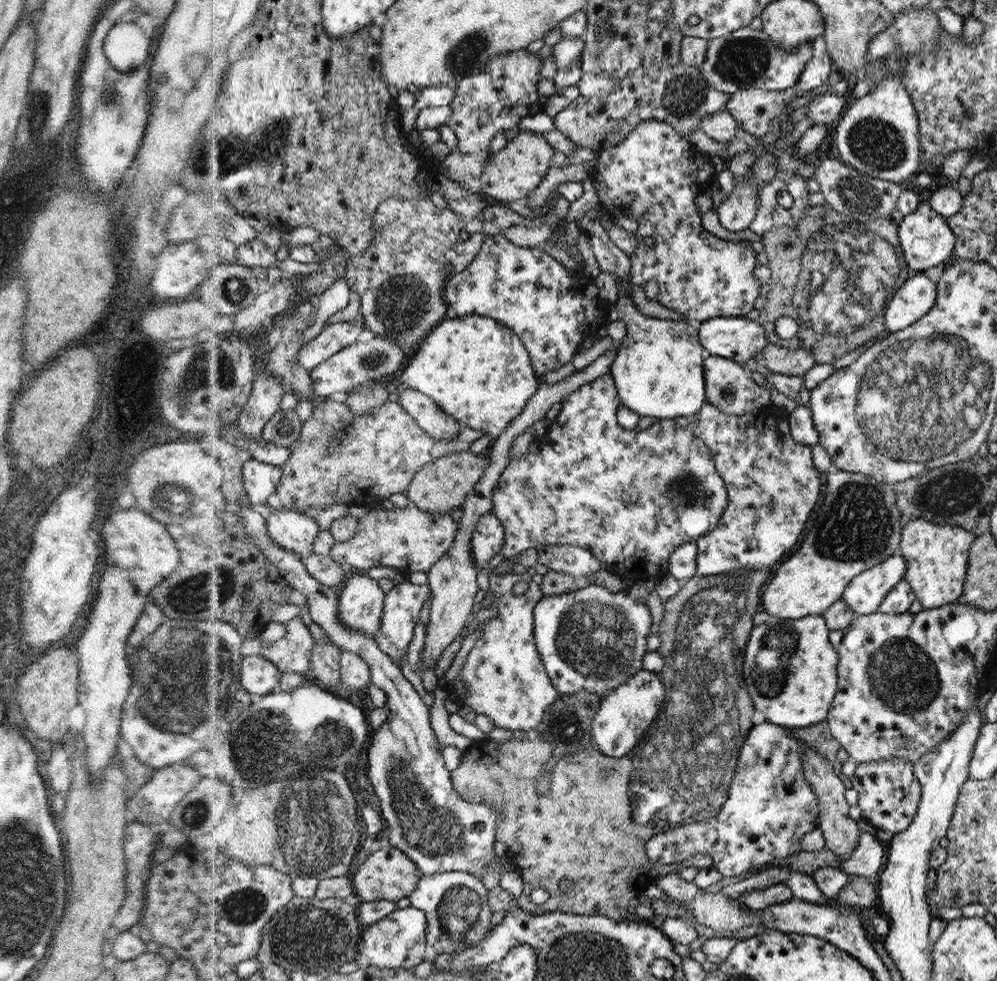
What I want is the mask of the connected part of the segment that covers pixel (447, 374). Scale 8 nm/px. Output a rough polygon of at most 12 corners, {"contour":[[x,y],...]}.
{"contour":[[449,316],[402,385],[503,434],[538,388],[492,317]]}

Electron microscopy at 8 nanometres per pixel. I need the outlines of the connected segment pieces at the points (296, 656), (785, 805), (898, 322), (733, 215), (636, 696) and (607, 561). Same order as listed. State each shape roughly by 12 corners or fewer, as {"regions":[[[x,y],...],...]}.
{"regions":[[[300,617],[255,650],[286,673],[311,673],[316,640]],[[761,723],[711,825],[654,835],[650,862],[708,854],[722,877],[800,852],[819,828],[803,744]],[[915,272],[890,297],[888,331],[918,323],[938,300],[938,284]],[[753,167],[717,209],[727,231],[741,232],[756,218],[760,186]],[[640,669],[604,696],[592,720],[602,755],[630,754],[664,701]],[[610,372],[565,396],[491,512],[512,558],[574,545],[660,577],[729,502],[674,419],[620,424]]]}

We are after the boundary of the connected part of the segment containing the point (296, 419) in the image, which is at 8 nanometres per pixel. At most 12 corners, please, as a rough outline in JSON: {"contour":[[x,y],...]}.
{"contour":[[280,410],[264,438],[293,447],[303,431],[300,414]]}

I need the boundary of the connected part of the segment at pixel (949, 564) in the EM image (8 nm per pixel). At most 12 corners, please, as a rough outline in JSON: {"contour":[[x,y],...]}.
{"contour":[[906,520],[904,579],[925,609],[958,602],[974,532]]}

